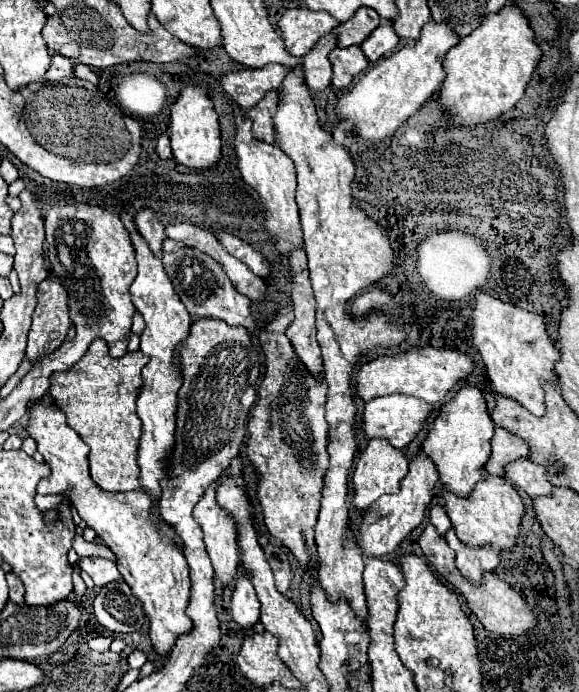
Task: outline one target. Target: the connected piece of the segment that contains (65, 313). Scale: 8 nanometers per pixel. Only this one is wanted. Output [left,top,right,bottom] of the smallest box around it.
[27,280,71,362]

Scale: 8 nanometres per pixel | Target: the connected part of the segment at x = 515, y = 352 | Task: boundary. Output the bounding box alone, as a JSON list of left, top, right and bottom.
[473,292,559,416]

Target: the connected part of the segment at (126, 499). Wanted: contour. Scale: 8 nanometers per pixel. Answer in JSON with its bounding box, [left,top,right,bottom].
[29,400,193,654]

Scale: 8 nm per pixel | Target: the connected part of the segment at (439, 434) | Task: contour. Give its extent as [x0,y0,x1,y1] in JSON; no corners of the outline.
[423,386,493,498]

